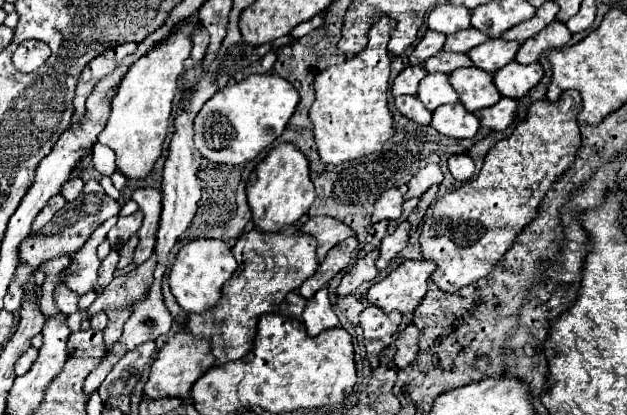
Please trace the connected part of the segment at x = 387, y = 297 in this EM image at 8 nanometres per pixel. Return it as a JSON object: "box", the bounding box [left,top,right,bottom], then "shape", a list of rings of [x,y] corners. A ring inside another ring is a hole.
{"box":[366,260,434,324],"shape":[[[406,260],[384,280],[372,284],[366,298],[370,300],[370,304],[386,312],[400,310],[402,324],[410,324],[416,306],[426,294],[426,284],[434,270],[434,262]]]}

